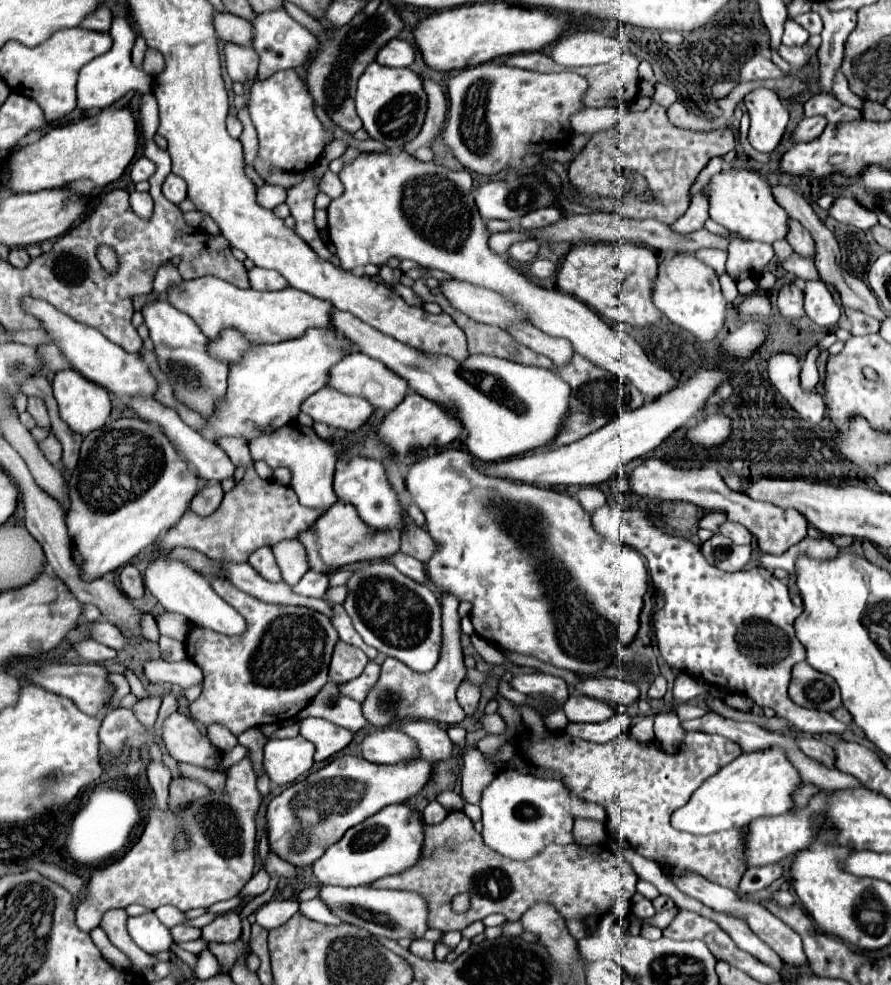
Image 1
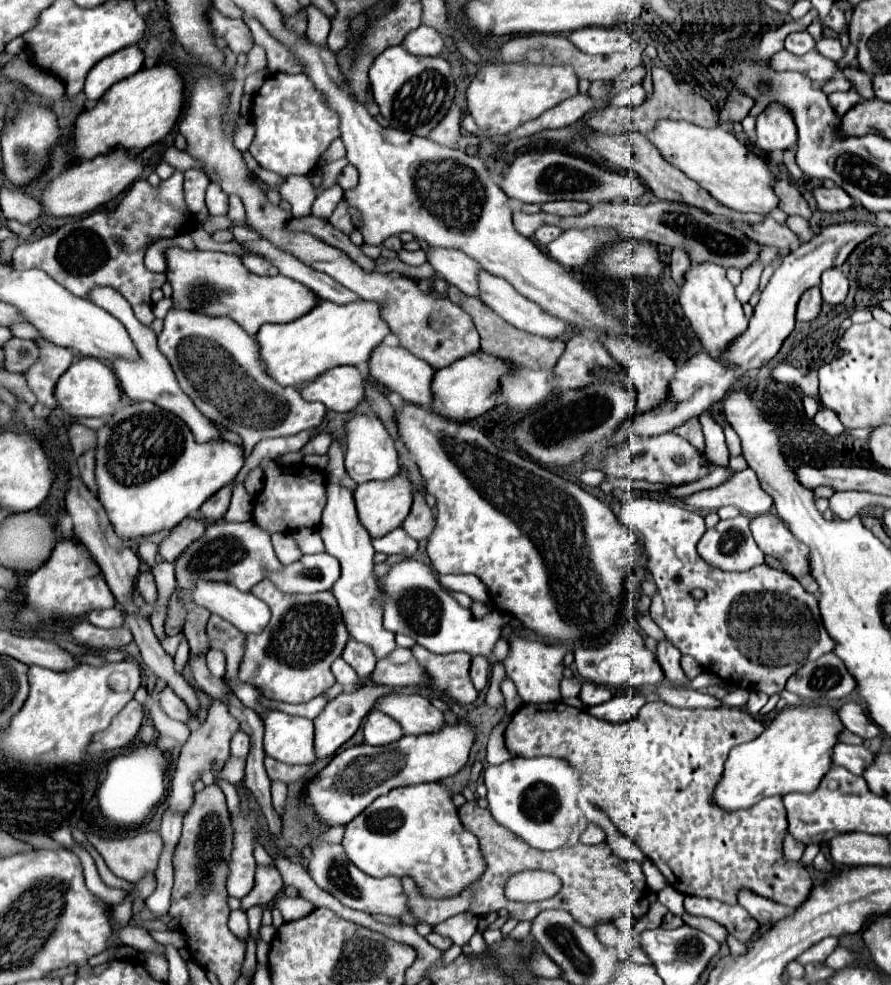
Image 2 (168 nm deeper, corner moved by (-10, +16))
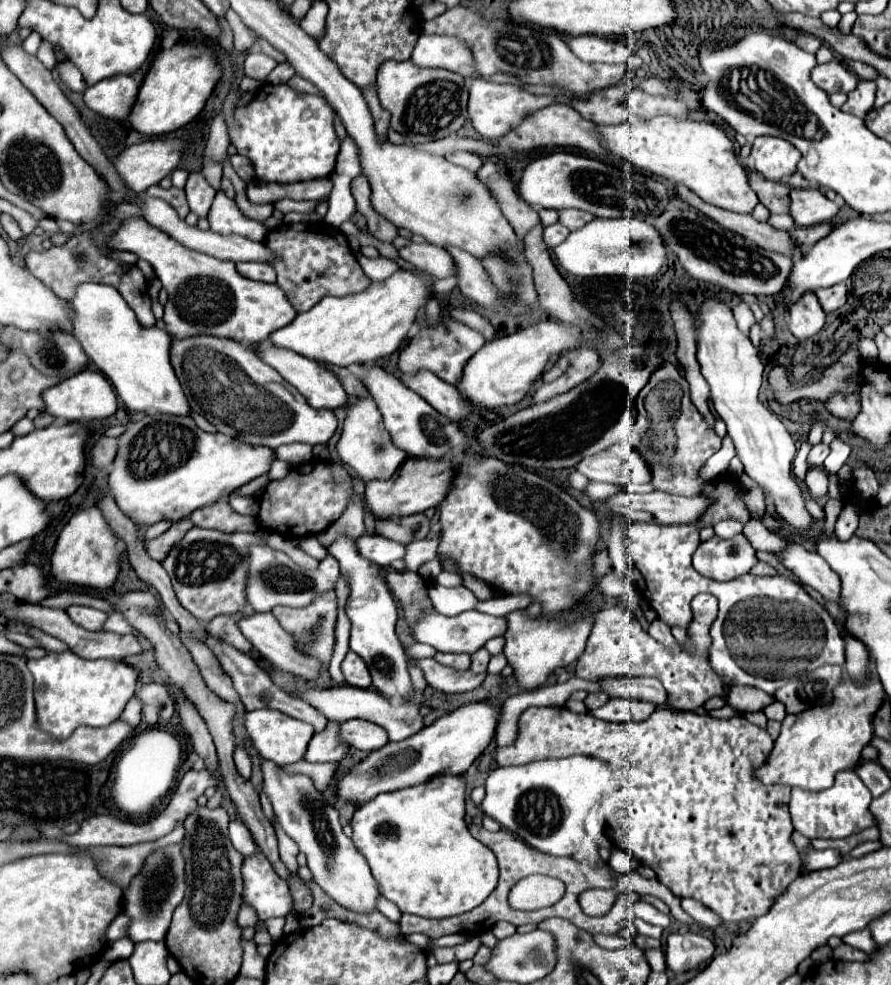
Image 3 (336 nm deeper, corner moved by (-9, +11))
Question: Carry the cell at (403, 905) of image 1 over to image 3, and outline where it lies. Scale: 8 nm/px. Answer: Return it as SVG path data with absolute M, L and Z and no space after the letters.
M265 759L261 761L261 771L265 777L263 791L273 805L279 825L299 845L299 851L305 853L307 867L311 869L315 883L339 905L351 911L357 913L375 911L379 887L375 885L375 879L371 875L365 857L357 851L353 841L343 835L339 811L325 801L321 791L315 789L311 777L301 773L287 773L277 763Z

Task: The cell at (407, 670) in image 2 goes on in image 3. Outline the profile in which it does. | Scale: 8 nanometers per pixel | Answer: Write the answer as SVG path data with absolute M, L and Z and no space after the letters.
M419 659L417 663L425 671L427 685L433 689L439 689L443 693L473 691L487 677L487 671L485 673L473 673L471 669L457 671L457 669L451 669L451 667L437 663L435 659Z

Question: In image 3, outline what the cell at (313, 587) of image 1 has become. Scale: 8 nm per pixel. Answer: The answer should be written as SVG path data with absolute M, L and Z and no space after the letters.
M251 545L249 547L249 577L247 577L247 587L245 587L247 605L257 613L271 611L277 605L287 605L287 607L309 605L317 593L335 589L339 573L341 573L339 563L331 555L327 555L321 561L317 571L309 573L307 569L293 563L289 555L283 551L275 551L269 545Z

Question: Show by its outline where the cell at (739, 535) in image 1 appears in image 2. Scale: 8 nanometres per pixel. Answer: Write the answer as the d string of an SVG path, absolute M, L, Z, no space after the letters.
M760 514L750 520L750 530L754 532L754 540L760 546L760 550L768 556L774 556L782 562L784 570L792 576L808 574L808 562L806 554L808 548L804 548L788 528L784 528L784 522L776 514Z

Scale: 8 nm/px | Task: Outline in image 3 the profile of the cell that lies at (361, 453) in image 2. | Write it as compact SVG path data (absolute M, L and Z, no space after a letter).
M361 397L347 407L347 417L343 421L343 433L341 433L337 451L339 451L341 461L345 465L351 465L351 469L363 481L387 479L407 459L407 453L393 443L389 431L383 425L383 417L381 417L381 413L371 397Z

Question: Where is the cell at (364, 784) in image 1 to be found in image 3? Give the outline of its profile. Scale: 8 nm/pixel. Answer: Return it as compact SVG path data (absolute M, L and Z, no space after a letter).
M493 701L467 703L453 713L443 715L433 725L399 743L387 743L355 765L349 775L339 779L339 797L363 805L379 793L397 791L429 781L435 775L463 775L471 763L489 747L501 719L501 705Z

